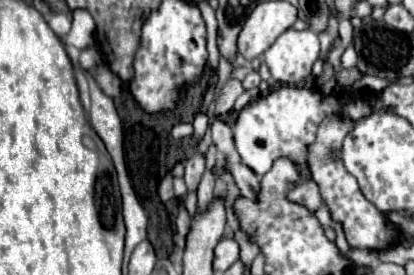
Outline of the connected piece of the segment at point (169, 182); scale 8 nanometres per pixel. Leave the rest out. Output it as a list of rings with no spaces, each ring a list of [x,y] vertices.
[[[166,174],[166,176],[162,178],[162,182],[160,182],[160,186],[158,186],[158,196],[160,196],[162,202],[168,202],[170,198],[174,198],[172,174]]]

